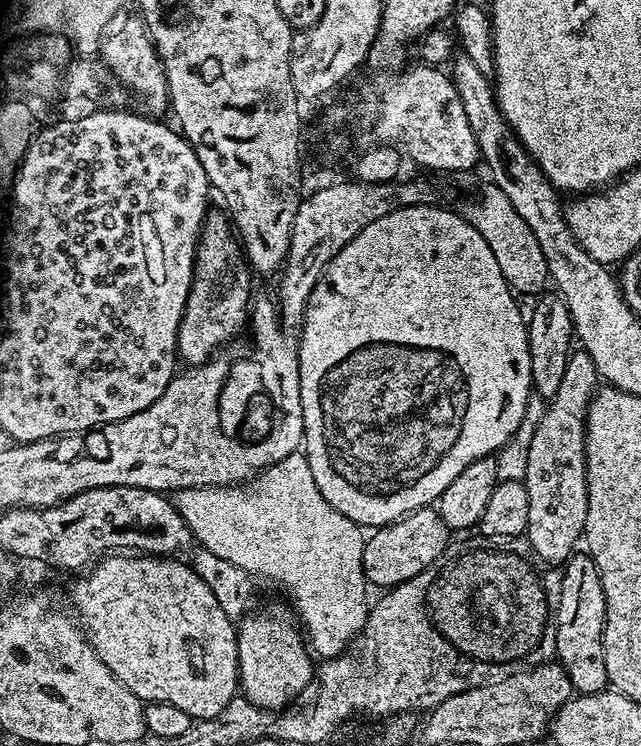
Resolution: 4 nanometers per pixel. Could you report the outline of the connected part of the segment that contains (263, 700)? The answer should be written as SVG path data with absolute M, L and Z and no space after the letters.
M276 604L269 612L261 611L253 615L238 628L236 641L240 655L242 696L247 703L261 710L286 707L291 700L298 699L307 690L308 683L314 680L313 653L302 635L301 625L293 609L288 608Z

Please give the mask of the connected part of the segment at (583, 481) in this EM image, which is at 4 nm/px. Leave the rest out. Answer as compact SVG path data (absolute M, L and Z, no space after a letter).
M584 350L573 351L558 394L545 407L528 444L528 465L522 483L530 494L530 518L526 540L544 560L559 565L573 555L576 539L584 535L588 513L588 462L584 441L588 427L588 407L598 391L595 363Z

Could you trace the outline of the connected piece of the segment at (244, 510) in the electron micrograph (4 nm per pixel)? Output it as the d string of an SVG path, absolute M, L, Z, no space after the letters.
M303 454L287 456L271 469L269 476L272 477L265 482L261 492L243 492L245 489L240 486L183 488L180 492L171 493L170 499L191 529L195 541L210 550L210 554L218 554L218 558L226 558L226 562L242 566L242 570L246 570L253 578L265 576L276 584L284 584L285 590L292 595L291 603L299 619L306 627L311 651L317 657L332 660L347 649L344 647L355 636L357 639L363 633L368 621L370 585L364 579L365 533L354 521L346 518L346 514L326 502L325 489L320 488L312 473L312 464Z

